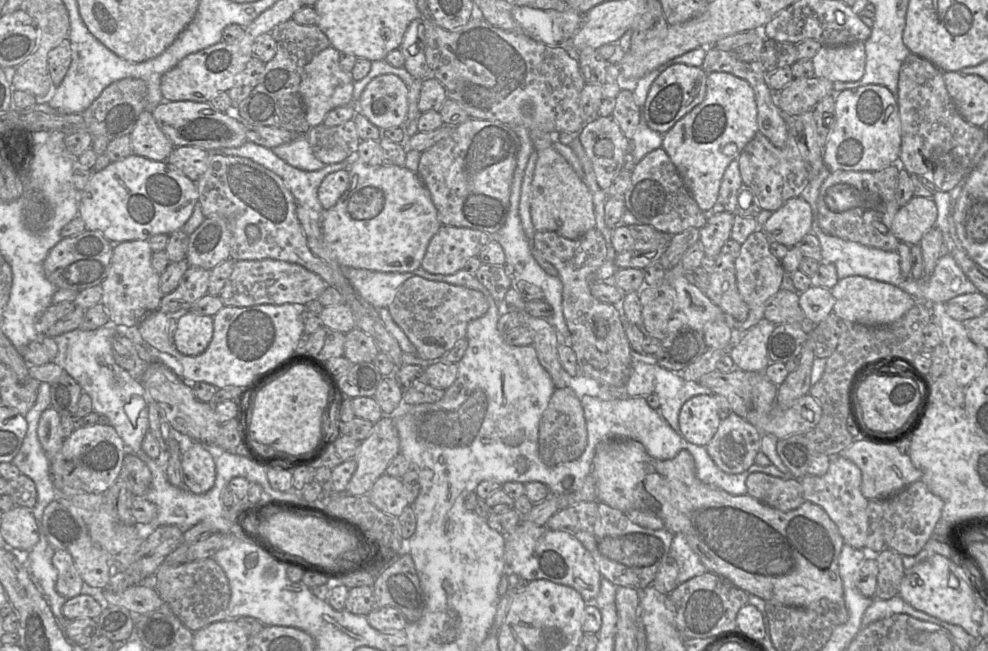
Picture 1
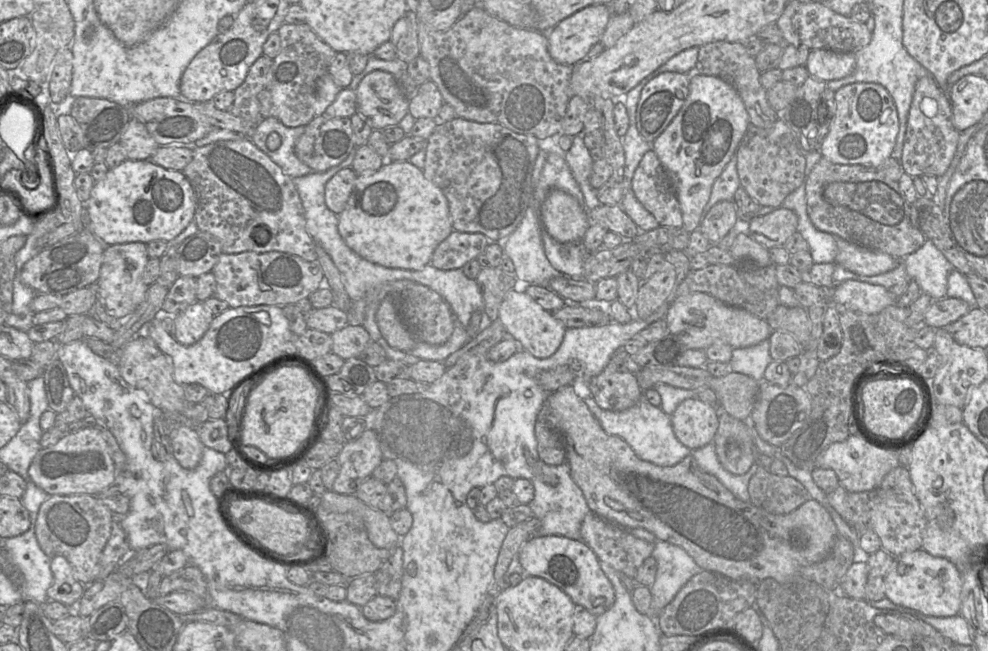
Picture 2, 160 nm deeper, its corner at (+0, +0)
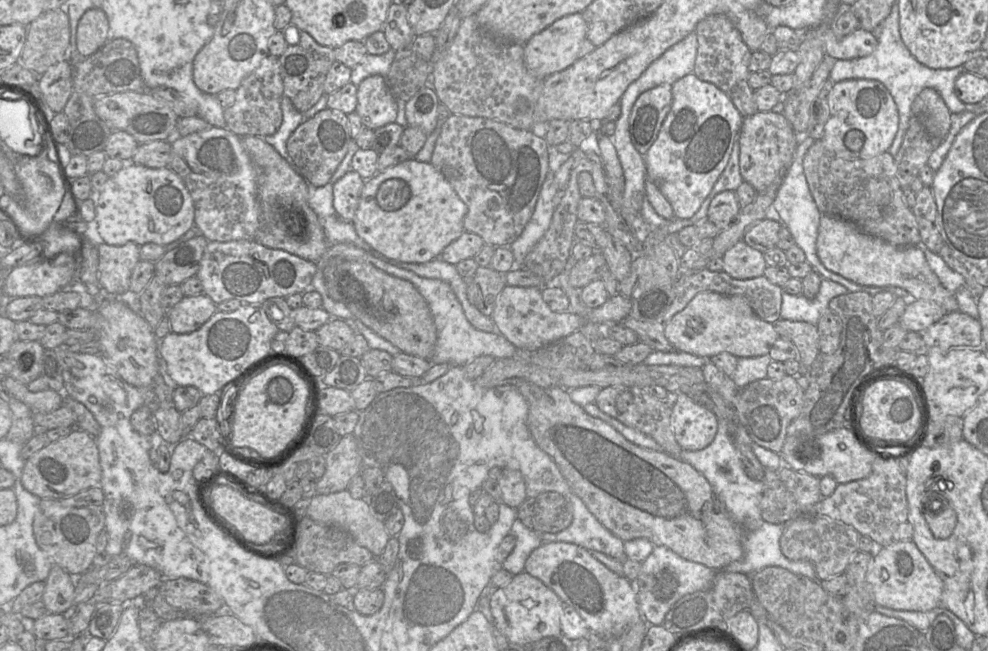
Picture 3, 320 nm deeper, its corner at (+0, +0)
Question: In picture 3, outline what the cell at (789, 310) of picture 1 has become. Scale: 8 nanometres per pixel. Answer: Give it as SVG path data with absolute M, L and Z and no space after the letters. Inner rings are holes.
M782 318L775 321L773 326L780 337L789 339L796 346L802 368L809 369L820 352L817 326Z

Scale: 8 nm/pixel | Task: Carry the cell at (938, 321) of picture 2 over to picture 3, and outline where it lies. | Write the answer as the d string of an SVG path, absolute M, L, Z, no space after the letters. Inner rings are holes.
M915 300L907 303L899 323L906 331L922 333L946 314L946 310L934 301Z

